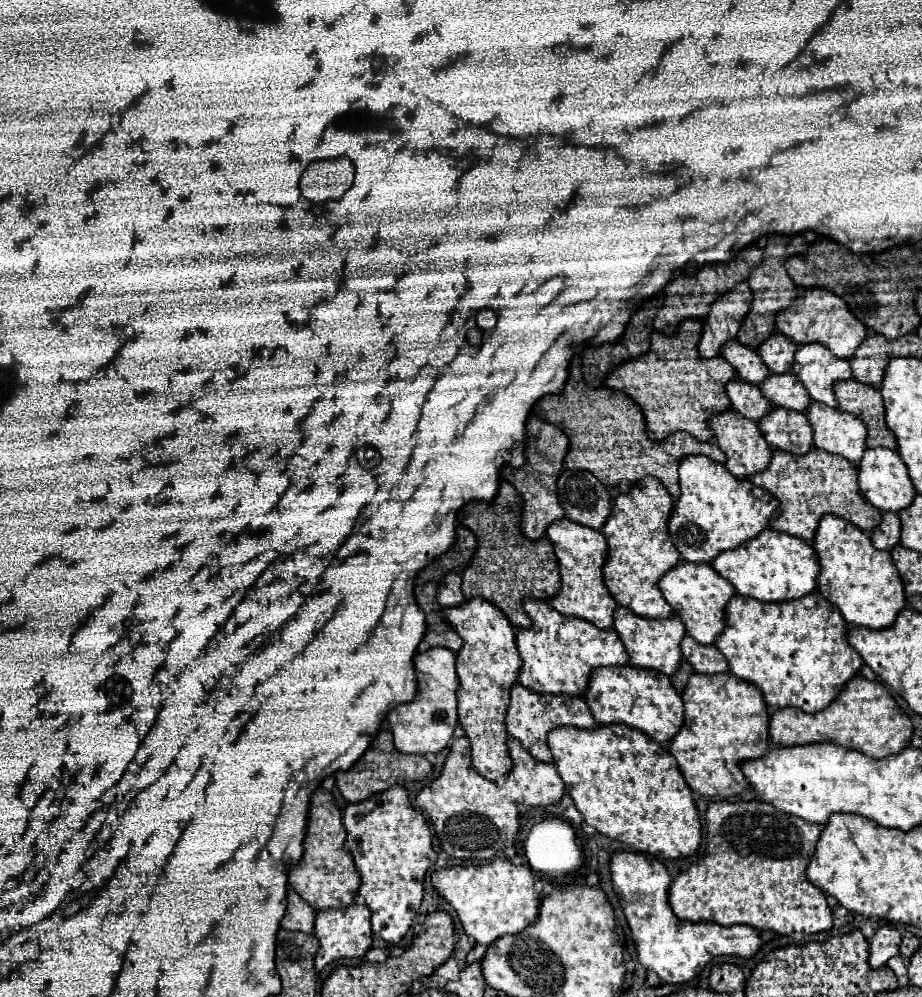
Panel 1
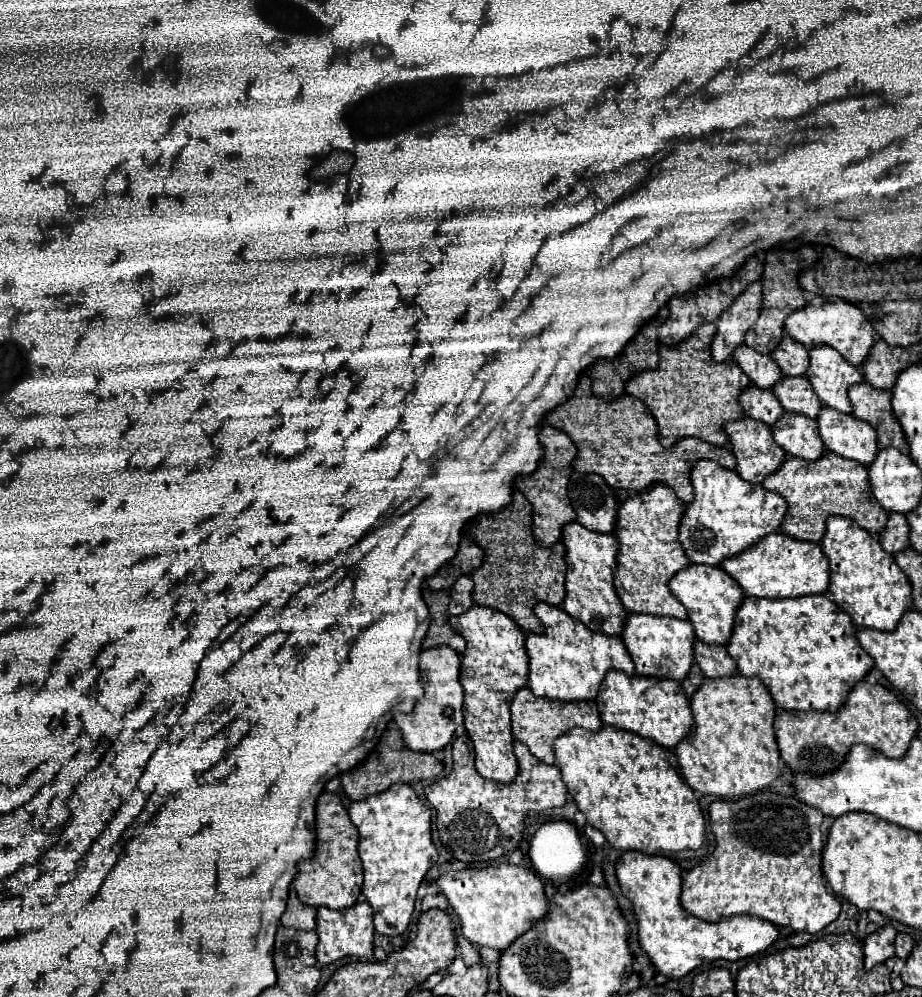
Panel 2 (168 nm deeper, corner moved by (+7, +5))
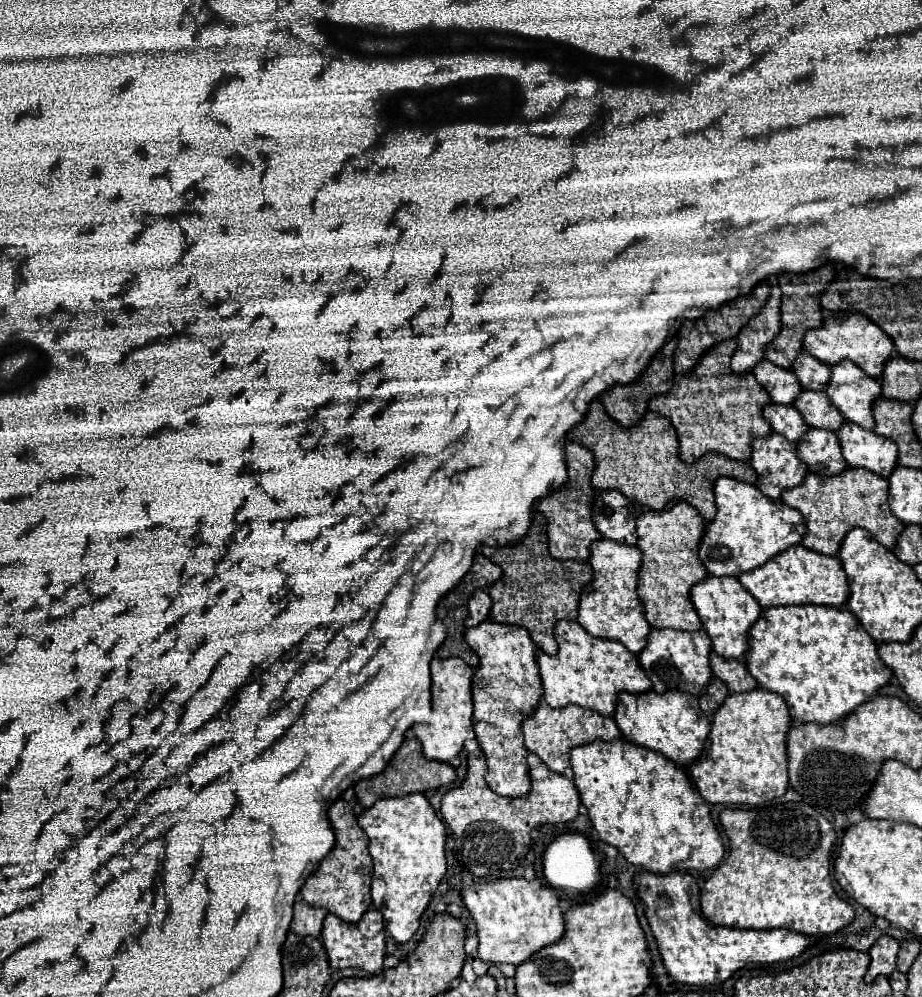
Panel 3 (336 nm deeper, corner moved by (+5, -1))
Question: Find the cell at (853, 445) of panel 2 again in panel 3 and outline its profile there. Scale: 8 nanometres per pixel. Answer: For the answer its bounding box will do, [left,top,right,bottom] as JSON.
[837,423,899,477]

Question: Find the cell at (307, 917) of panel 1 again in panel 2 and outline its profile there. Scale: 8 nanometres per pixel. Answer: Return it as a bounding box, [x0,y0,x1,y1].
[281,889,317,931]

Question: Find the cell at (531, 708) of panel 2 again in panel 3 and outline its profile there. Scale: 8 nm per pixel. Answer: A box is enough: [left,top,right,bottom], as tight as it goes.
[523,703,621,773]

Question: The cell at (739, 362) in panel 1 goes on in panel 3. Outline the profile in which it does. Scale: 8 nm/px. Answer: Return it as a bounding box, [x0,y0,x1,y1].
[753,359,803,405]

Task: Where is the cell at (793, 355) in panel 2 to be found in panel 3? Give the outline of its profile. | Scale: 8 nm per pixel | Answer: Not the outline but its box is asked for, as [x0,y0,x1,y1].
[793,351,829,391]

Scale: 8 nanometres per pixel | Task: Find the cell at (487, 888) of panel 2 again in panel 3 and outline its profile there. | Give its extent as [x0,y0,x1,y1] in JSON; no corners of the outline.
[461,879,565,965]

